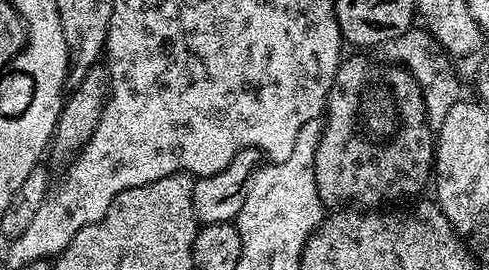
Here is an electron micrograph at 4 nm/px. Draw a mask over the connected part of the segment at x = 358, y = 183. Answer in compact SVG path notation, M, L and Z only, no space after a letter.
M346 57L344 61L342 61L341 67L337 70L337 75L335 76L335 80L333 81L333 87L331 88L331 92L329 93L329 101L327 103L327 109L323 114L323 125L321 127L321 139L319 140L319 144L317 145L317 151L315 152L315 156L313 157L313 171L315 172L315 184L317 185L317 191L319 192L319 196L321 197L322 203L326 207L329 208L341 208L346 204L357 204L353 202L385 202L388 198L401 198L404 194L413 194L417 189L420 188L421 185L424 184L425 181L430 181L431 171L435 166L435 138L431 133L431 127L429 125L429 120L425 116L425 97L421 94L421 86L419 83L412 78L405 69L404 66L400 64L384 64L385 66L373 66L373 62L369 58L349 58Z

